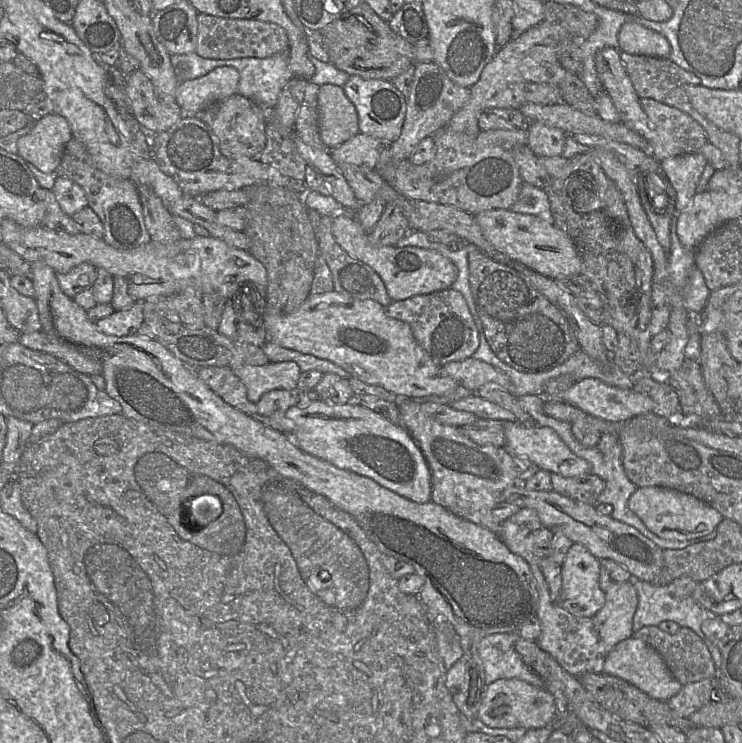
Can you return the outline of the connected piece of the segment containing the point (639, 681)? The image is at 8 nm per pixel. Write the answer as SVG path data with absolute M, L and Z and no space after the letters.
M630 637L618 643L604 660L603 673L616 676L636 686L651 698L667 701L676 695L682 684L672 675L660 654L644 641Z

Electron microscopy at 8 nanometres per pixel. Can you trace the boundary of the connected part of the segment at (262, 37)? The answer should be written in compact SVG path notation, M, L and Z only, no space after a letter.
M198 13L196 53L207 59L266 58L289 50L287 32L277 24L255 19L230 19Z

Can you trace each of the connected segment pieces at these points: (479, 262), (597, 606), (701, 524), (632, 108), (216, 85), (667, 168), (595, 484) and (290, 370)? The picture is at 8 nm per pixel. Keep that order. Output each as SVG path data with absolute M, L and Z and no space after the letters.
M468 245L468 268L470 289L486 341L501 361L520 372L540 373L562 364L581 349L566 316L513 267L495 261L474 245Z
M573 543L562 564L558 604L574 616L593 618L605 603L599 577L600 560L584 545Z
M641 487L629 498L629 508L646 527L666 540L686 541L710 534L724 517L708 503L677 490L665 487Z
M605 47L595 55L595 67L603 90L610 96L620 122L627 128L652 139L652 129L629 74L621 61L621 50Z
M234 67L215 68L206 75L181 80L175 92L175 102L184 114L200 115L208 106L237 93L239 72Z
M689 153L666 158L660 164L676 193L675 210L680 213L693 201L707 160L701 153Z
M551 473L552 490L585 504L596 505L597 498L605 488L602 478L594 474L563 477Z
M293 361L269 362L260 366L231 368L247 390L247 398L257 403L261 397L274 389L291 390L297 387L301 373Z

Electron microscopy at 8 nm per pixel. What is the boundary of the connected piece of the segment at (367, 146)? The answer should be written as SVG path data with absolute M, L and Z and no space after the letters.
M359 132L329 152L336 164L348 163L365 169L375 169L383 147L384 143L380 140Z

